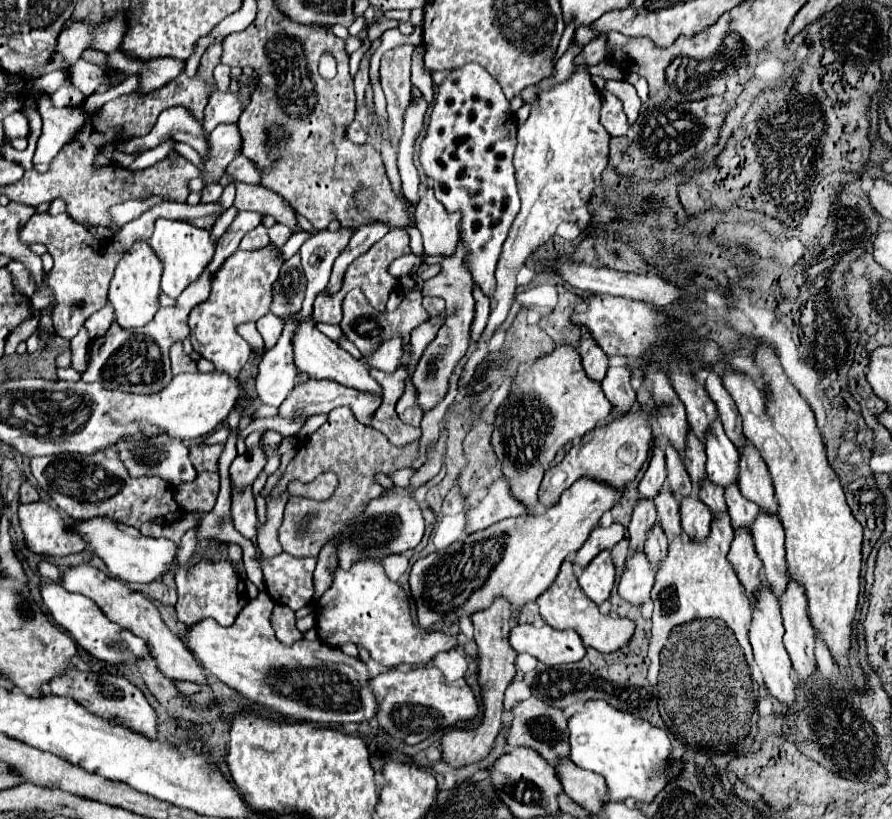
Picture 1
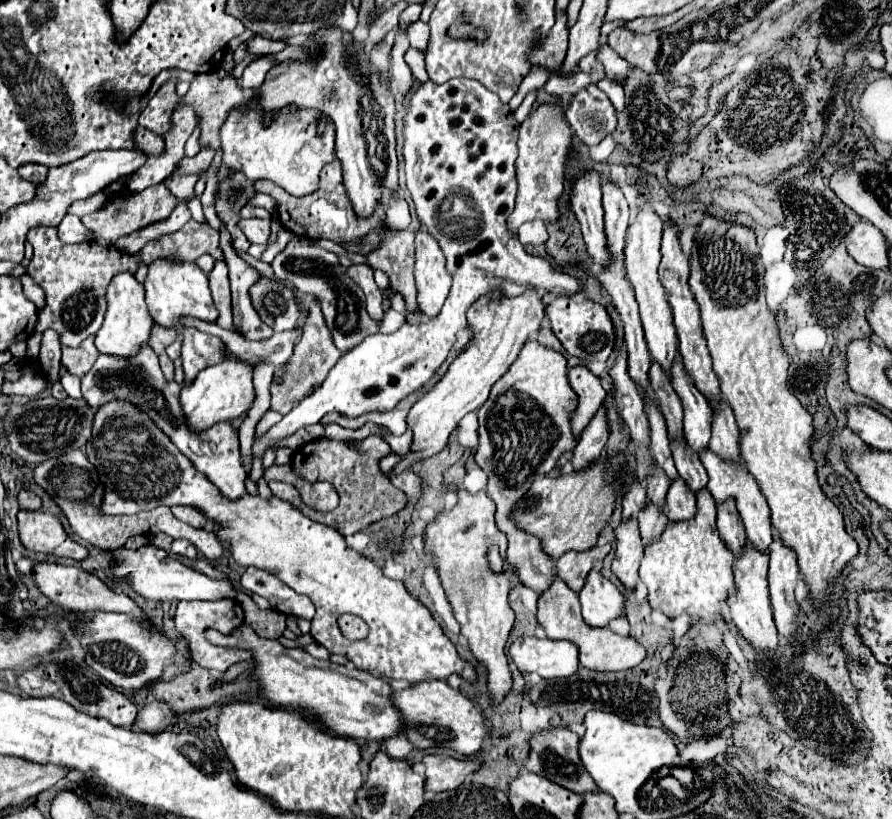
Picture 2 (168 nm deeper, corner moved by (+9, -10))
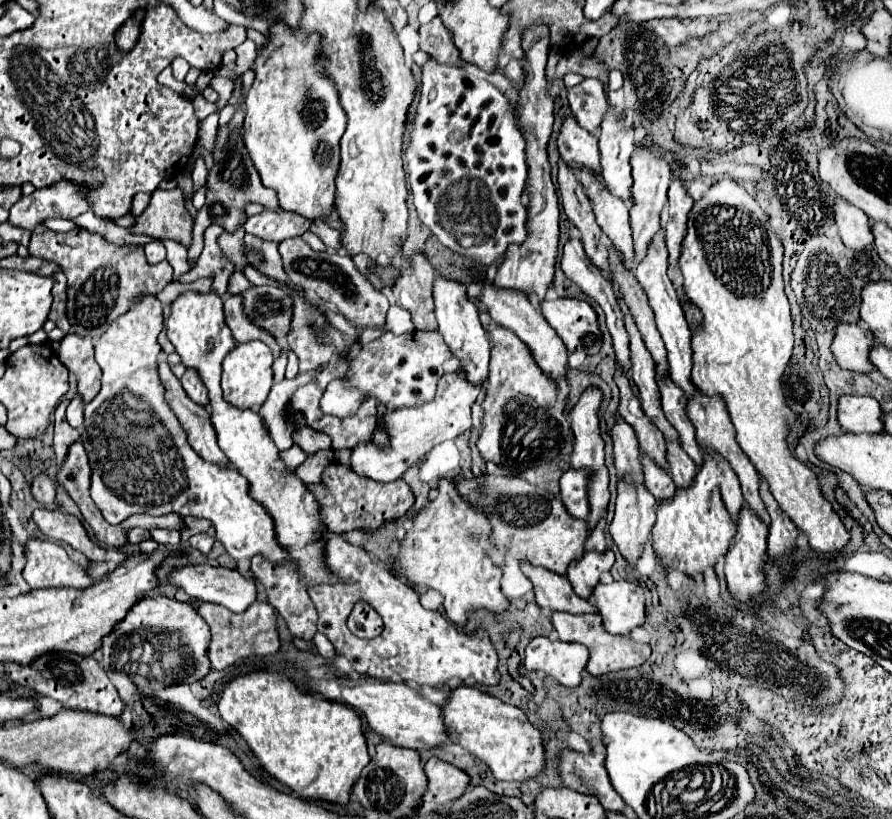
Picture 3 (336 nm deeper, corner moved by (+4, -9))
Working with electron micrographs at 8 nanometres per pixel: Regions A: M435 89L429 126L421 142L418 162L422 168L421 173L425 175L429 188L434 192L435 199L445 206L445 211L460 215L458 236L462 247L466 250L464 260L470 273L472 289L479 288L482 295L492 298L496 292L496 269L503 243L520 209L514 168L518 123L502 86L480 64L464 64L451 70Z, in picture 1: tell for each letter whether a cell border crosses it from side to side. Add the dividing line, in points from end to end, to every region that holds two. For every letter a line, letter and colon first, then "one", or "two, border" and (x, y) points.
A: one

